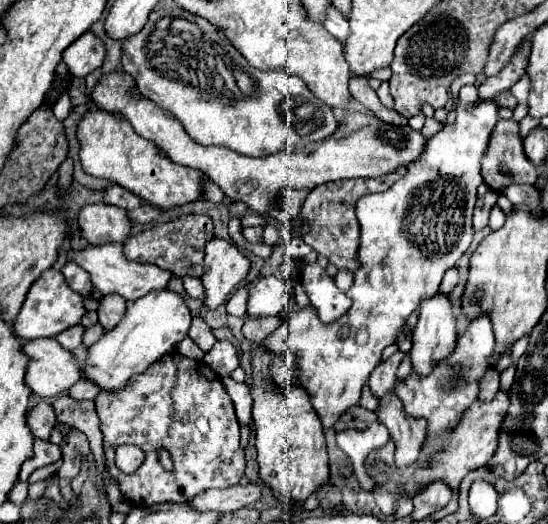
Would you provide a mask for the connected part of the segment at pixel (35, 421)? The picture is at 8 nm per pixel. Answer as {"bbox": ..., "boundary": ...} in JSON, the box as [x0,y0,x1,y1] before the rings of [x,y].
{"bbox":[28,402,56,440],"boundary":[[[38,402],[28,414],[28,428],[32,436],[38,440],[48,440],[54,424],[56,424],[56,414],[48,402]]]}

